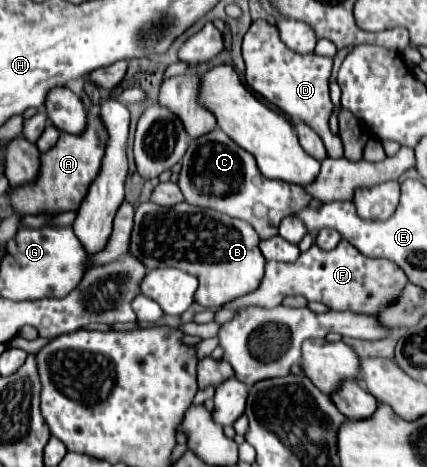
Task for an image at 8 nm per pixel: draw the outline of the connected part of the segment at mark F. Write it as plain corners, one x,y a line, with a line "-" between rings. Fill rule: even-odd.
342,240
334,250
320,250
318,246
312,246
308,252
302,252
300,258
296,262
268,262
266,264
266,276
260,284
258,290
242,296
242,298
236,298
232,304
228,304
226,308
230,306
250,306
250,304
258,304
258,306
276,306
280,304
286,296
292,296
292,294
300,294
304,296
308,302
322,302
326,306
330,306
330,310
350,310
350,312
356,312
356,314
376,314
380,312
384,306
388,306
388,302
392,302
400,290
404,288
404,282
408,282
404,270
390,262
390,260
376,260
376,258
368,258
364,254
360,254
352,244

